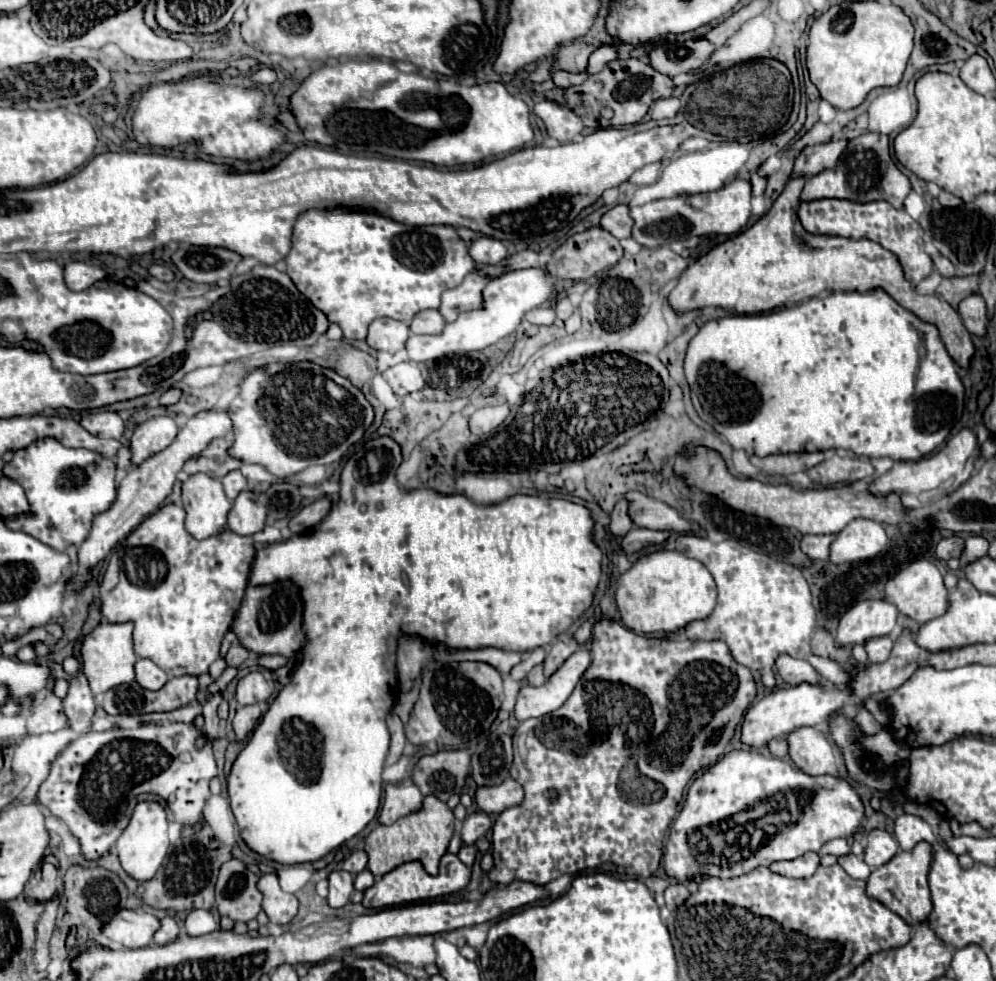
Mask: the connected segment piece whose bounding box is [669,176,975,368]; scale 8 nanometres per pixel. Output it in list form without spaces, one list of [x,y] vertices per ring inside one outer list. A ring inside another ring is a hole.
[[[803,176],[791,178],[761,220],[693,262],[679,278],[679,284],[671,290],[669,304],[677,312],[719,306],[737,314],[757,314],[785,302],[809,300],[821,292],[869,292],[883,288],[903,308],[921,320],[935,324],[949,356],[957,362],[957,366],[969,368],[975,356],[975,346],[961,316],[949,302],[937,296],[915,294],[913,284],[905,278],[903,266],[893,252],[867,238],[849,240],[839,236],[813,236],[803,230],[795,212],[795,202],[801,204],[799,196],[803,184]]]

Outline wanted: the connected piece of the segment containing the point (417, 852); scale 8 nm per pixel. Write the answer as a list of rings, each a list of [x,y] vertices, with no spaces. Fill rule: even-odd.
[[[431,796],[423,800],[423,808],[415,814],[407,814],[393,822],[391,826],[379,824],[371,834],[365,838],[365,852],[369,856],[369,872],[375,878],[381,878],[383,874],[391,872],[393,868],[405,864],[405,862],[421,862],[425,872],[435,876],[439,870],[439,860],[447,852],[449,840],[455,832],[455,818],[451,808],[445,802],[439,802],[439,798]]]

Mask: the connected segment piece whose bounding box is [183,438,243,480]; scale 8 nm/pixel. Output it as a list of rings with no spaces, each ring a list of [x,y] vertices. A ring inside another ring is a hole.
[[[217,438],[215,442],[211,442],[211,446],[207,446],[207,450],[203,450],[203,454],[199,454],[199,458],[187,462],[187,466],[183,466],[183,470],[191,476],[197,472],[205,472],[217,480],[221,480],[225,474],[229,474],[231,470],[237,470],[243,466],[241,460],[229,456],[229,448],[231,448],[233,440],[231,438]]]

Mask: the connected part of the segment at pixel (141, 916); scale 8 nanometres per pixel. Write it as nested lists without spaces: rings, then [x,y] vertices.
[[[123,910],[123,914],[115,914],[115,918],[103,928],[103,934],[129,950],[149,948],[153,944],[153,936],[159,930],[161,922],[157,916],[143,910]]]

